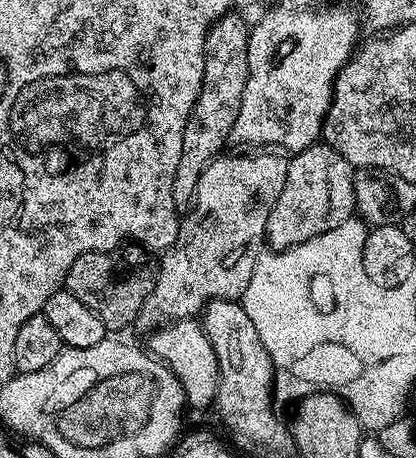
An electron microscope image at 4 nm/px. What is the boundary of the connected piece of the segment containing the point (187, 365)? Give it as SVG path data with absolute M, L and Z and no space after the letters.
M179 318L176 322L169 322L167 326L158 326L155 330L147 335L148 343L146 349L153 358L157 358L159 362L169 366L174 372L174 376L182 384L184 389L184 400L189 407L192 406L196 410L204 410L213 405L218 392L218 380L220 373L218 372L218 356L214 356L214 348L210 344L208 337L204 332L204 327L196 318Z

